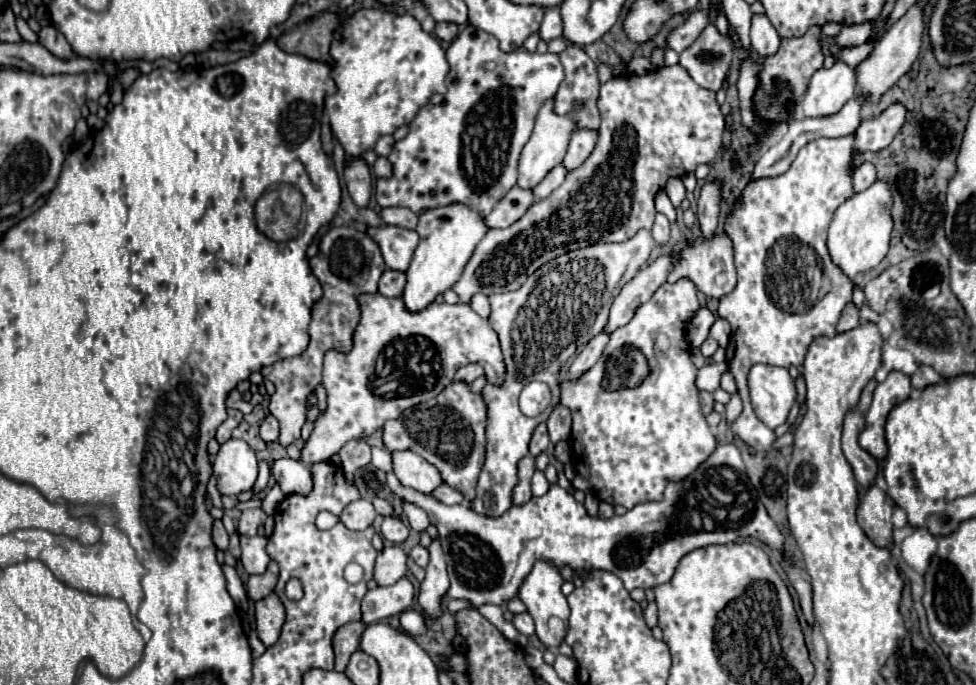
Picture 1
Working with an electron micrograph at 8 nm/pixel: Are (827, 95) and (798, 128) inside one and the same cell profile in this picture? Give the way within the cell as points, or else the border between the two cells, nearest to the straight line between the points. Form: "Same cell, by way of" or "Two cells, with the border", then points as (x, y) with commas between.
Two cells, with the border (801, 115), (816, 118), (836, 114), (858, 92)

